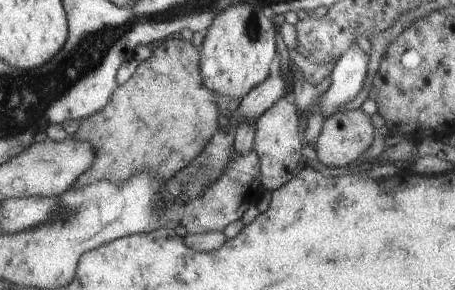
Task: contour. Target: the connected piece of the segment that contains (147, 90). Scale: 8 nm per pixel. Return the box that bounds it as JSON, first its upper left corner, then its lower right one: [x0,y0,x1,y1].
[72,35,219,189]

